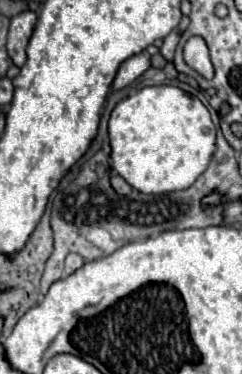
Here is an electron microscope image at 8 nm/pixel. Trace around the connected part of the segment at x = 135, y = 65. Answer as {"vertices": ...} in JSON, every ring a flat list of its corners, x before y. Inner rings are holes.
{"vertices":[[136,54,132,58,128,58,126,62,122,62,116,78,114,78,114,84,112,88,114,90,120,90,128,84,132,84,138,76,142,76,146,70,150,68,150,58,146,54]]}

